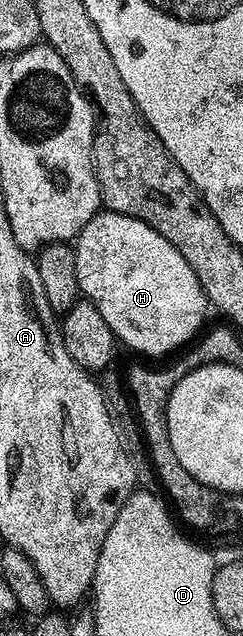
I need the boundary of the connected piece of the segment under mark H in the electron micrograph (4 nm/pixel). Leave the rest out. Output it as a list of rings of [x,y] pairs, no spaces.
[[[102,209],[77,235],[76,243],[78,290],[100,309],[100,317],[108,321],[108,329],[121,346],[123,343],[142,355],[169,356],[203,330],[202,318],[208,308],[204,289],[192,273],[192,265],[156,229],[139,219]]]

